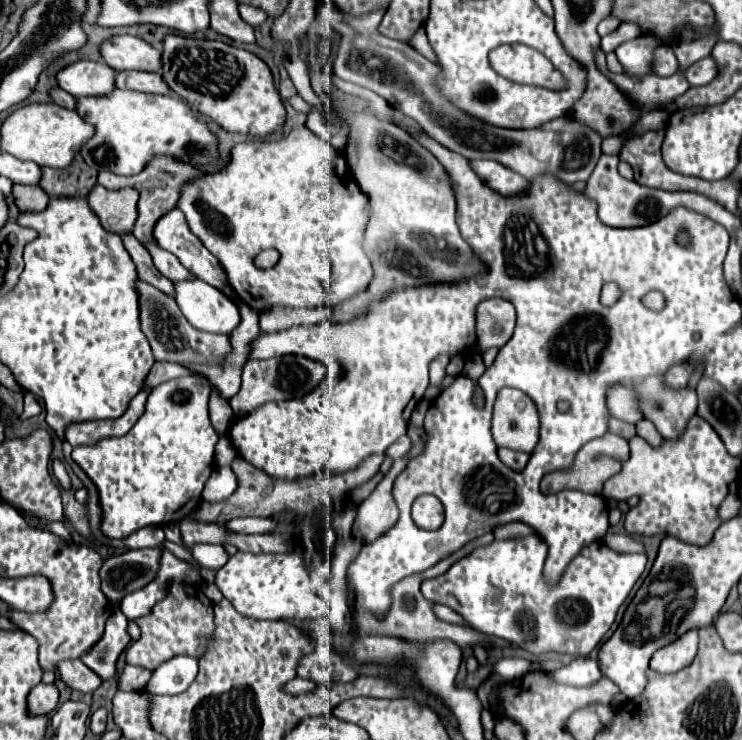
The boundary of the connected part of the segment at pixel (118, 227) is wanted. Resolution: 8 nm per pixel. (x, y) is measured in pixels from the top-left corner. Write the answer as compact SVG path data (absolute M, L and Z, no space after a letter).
M96 184L86 200L88 206L94 210L94 214L100 218L104 230L116 234L132 232L136 222L136 202L138 202L138 192L134 188L108 190Z

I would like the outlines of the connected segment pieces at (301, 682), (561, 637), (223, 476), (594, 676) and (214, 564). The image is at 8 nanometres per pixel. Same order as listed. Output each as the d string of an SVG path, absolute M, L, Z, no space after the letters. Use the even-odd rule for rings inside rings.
M298 676L288 680L288 684L284 684L284 692L288 692L288 694L304 694L304 692L310 692L314 688L316 688L316 684L312 680L298 678Z
M526 536L518 540L494 540L490 546L474 550L470 556L456 562L444 576L424 580L422 582L422 594L426 600L432 600L434 604L444 604L458 612L470 628L498 636L508 640L510 644L516 644L524 648L530 654L546 654L546 652L558 652L558 654L576 654L576 656L588 656L602 636L610 630L618 608L628 598L632 586L642 576L646 566L646 554L620 554L610 550L604 542L592 542L590 546L582 548L580 554L566 566L564 574L560 576L558 584L546 584L544 580L544 562L546 562L548 546L540 536ZM532 614L534 628L524 632L522 616Z
M216 466L212 476L208 478L202 498L210 500L210 496L220 496L220 498L228 498L234 490L238 488L238 480L236 474L232 472L232 468L224 468L224 466Z
M576 658L570 664L562 666L560 670L550 674L552 680L560 680L560 684L572 684L572 686L590 686L596 680L602 678L600 666L596 660L590 658Z
M196 544L192 548L192 556L196 558L196 562L200 566L210 568L210 570L220 570L230 558L226 554L224 546L220 546L220 544Z

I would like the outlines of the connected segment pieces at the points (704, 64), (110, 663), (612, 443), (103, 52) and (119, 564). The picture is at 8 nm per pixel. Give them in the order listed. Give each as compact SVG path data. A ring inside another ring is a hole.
M709 55L692 64L685 71L684 76L690 86L694 87L706 86L708 82L711 82L715 78L716 74L718 74L718 68L713 58Z
M116 608L112 616L108 618L108 624L106 624L106 630L100 642L94 644L94 648L86 656L82 656L82 662L90 670L94 670L102 680L108 680L114 676L116 660L130 642L126 634L126 626L128 626L126 616Z
M608 432L602 438L590 440L584 448L580 448L572 470L546 474L542 478L540 490L542 490L542 494L556 494L556 492L562 492L562 490L580 490L580 492L586 492L586 494L602 492L604 482L608 478L612 478L616 472L620 472L622 462L626 462L626 460L628 460L628 442L624 438Z
M110 36L100 44L100 56L102 60L114 68L120 70L144 70L144 72L156 72L160 70L160 52L146 44L142 38L136 36Z
M162 548L128 550L110 556L100 568L100 590L112 606L126 594L154 580L159 569Z

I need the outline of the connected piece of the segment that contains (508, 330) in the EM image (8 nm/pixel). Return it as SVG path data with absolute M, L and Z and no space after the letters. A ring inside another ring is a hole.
M490 298L476 308L476 336L480 340L482 352L498 346L502 348L514 332L516 312L508 300Z

